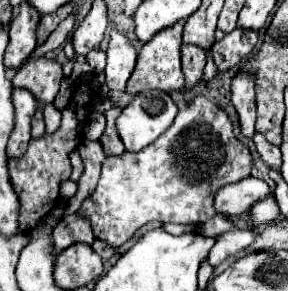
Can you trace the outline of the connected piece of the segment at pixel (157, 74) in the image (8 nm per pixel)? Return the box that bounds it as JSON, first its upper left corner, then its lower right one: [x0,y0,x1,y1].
[126,20,184,94]

